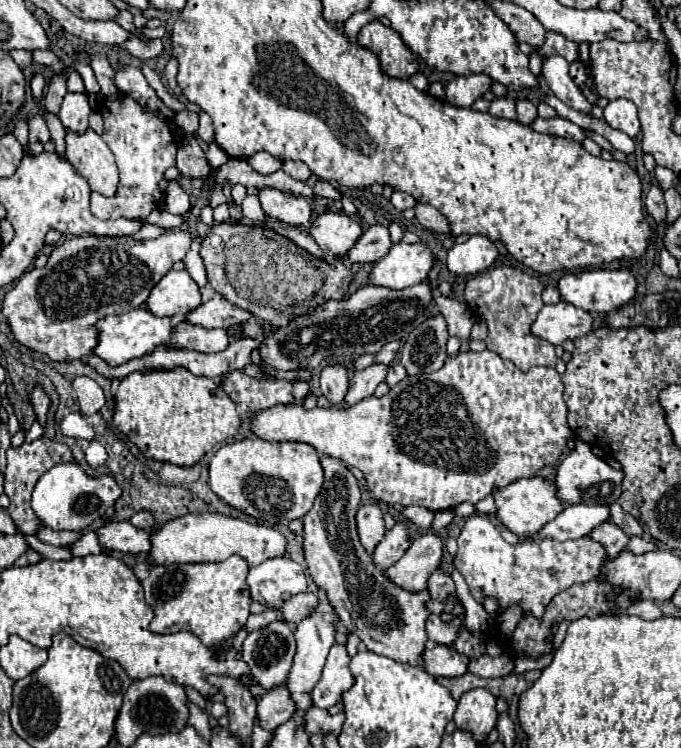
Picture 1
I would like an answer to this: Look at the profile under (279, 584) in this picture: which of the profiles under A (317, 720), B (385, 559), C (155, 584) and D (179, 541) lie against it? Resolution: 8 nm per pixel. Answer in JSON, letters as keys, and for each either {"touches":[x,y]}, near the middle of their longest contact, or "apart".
{"A":"apart","B":"apart","C":{"touches":[247,585]},"D":{"touches":[265,560]}}

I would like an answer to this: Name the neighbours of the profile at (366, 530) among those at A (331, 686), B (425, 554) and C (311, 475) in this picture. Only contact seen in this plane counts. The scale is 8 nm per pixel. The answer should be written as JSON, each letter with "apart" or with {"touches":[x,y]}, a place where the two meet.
{"A":"apart","B":"apart","C":"apart"}

